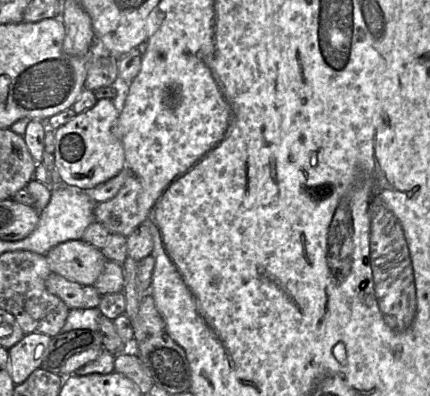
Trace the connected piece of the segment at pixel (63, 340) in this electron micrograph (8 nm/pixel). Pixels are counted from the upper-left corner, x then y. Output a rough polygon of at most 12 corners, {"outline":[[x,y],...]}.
{"outline":[[75,329],[52,337],[41,368],[60,375],[71,356],[101,347],[102,336]]}

